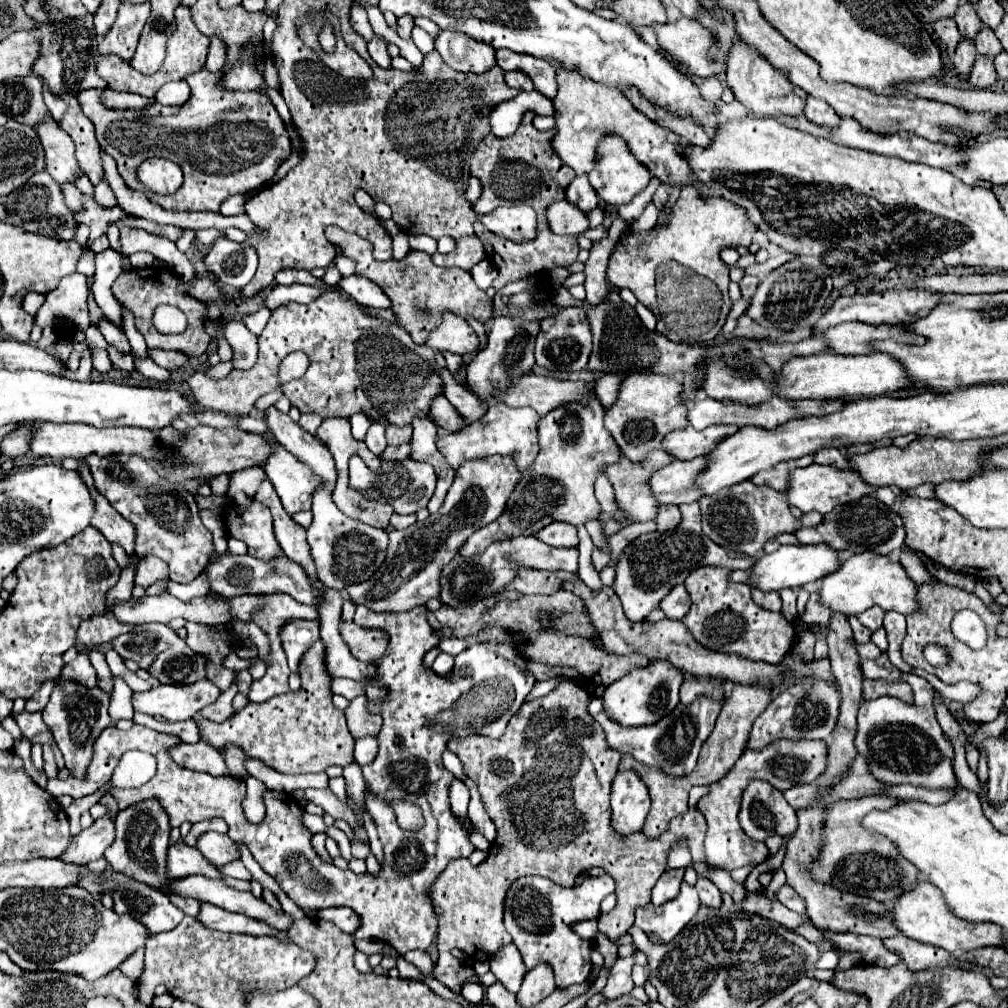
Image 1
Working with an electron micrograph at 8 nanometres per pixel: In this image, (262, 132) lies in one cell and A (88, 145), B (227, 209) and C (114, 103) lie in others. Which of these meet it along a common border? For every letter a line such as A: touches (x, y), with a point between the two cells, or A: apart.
A: touches (90, 121)
B: touches (229, 197)
C: touches (121, 109)

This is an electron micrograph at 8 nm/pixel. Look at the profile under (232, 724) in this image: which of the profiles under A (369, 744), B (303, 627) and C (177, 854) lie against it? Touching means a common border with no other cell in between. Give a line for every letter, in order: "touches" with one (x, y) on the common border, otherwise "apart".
A: touches (358, 738)
B: touches (303, 655)
C: apart

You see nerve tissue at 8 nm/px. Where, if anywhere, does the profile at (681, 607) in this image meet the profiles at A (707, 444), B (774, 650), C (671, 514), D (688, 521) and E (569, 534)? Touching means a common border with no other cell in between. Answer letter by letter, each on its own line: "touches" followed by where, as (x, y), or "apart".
A: apart
B: touches (689, 600)
C: apart
D: touches (668, 593)
E: apart

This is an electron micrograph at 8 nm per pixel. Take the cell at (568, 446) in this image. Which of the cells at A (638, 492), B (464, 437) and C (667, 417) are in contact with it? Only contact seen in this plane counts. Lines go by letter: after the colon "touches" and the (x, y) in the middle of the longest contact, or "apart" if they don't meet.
A: touches (613, 463)
B: touches (537, 444)
C: touches (610, 432)

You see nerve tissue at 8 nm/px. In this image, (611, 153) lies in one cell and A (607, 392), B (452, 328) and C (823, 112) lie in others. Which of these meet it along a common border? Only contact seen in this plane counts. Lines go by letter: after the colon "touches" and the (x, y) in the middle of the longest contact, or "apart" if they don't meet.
A: apart
B: apart
C: apart

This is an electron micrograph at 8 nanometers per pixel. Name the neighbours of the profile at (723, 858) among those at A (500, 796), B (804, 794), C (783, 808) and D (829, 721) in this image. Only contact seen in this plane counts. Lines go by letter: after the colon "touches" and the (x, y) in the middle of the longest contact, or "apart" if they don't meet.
A: touches (705, 837)
B: touches (799, 785)
C: touches (740, 806)
D: touches (786, 738)

